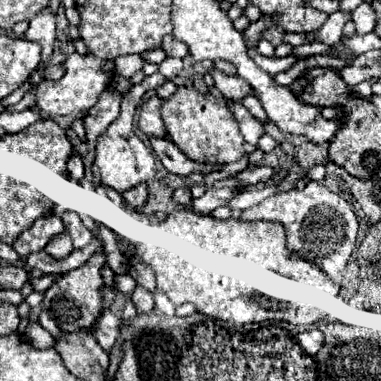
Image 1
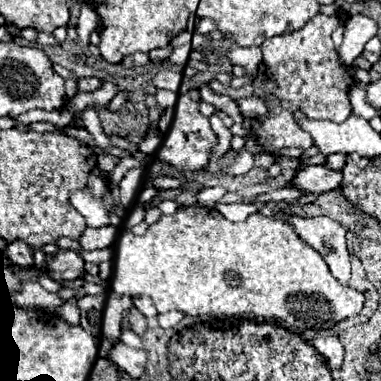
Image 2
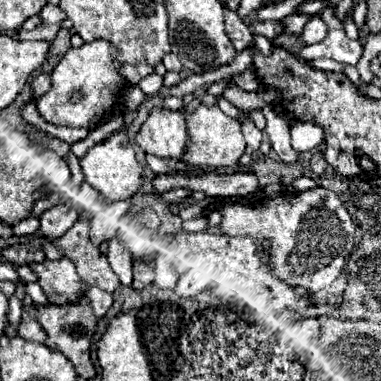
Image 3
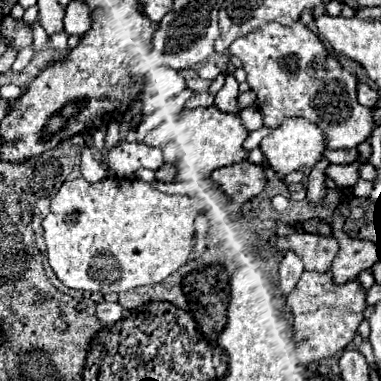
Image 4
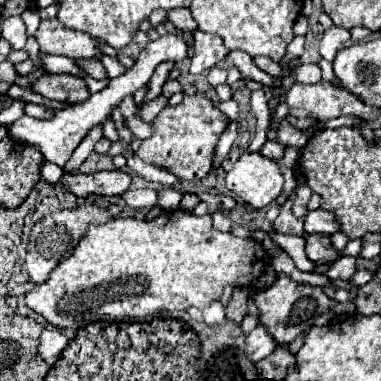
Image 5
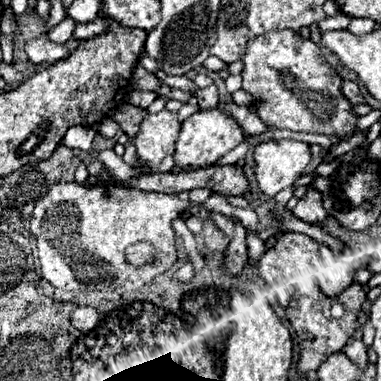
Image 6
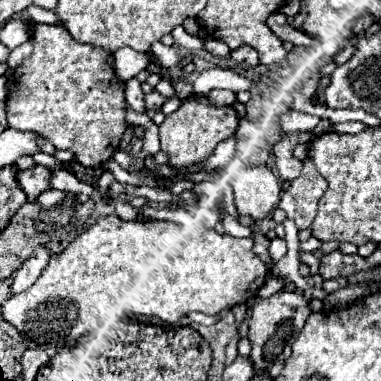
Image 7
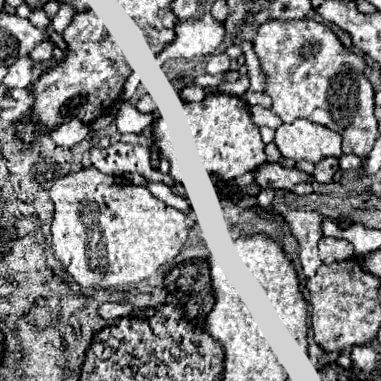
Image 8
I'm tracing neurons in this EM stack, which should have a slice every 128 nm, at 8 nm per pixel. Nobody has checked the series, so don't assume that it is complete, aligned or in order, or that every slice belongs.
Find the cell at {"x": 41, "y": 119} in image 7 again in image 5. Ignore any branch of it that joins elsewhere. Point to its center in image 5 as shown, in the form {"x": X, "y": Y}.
{"x": 54, "y": 39}

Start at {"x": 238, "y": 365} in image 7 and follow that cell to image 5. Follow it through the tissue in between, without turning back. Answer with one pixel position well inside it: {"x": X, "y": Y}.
{"x": 260, "y": 346}

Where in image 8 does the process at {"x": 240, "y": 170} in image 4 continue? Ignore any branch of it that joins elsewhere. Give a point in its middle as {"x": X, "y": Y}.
{"x": 270, "y": 176}

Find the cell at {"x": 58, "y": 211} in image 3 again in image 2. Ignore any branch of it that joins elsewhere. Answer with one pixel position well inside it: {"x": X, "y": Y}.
{"x": 63, "y": 266}

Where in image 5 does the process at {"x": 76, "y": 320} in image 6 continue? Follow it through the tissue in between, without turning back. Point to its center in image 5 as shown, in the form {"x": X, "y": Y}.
{"x": 52, "y": 343}

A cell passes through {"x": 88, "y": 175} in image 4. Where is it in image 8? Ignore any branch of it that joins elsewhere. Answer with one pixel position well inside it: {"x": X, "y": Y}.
{"x": 68, "y": 135}

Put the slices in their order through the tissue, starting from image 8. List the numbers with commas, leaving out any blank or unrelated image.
8, 4, 6, 3, 1, 5, 2, 7

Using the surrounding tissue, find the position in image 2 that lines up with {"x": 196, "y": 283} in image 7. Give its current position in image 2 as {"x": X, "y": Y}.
{"x": 177, "y": 285}

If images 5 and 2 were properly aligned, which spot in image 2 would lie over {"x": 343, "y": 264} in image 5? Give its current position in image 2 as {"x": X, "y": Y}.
{"x": 48, "y": 267}

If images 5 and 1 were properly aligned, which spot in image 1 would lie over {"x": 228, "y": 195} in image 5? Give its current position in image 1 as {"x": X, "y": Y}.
{"x": 156, "y": 187}

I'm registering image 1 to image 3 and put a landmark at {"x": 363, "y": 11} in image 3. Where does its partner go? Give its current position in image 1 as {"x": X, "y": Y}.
{"x": 361, "y": 3}

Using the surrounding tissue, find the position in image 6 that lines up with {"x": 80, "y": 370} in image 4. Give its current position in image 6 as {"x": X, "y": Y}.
{"x": 73, "y": 370}

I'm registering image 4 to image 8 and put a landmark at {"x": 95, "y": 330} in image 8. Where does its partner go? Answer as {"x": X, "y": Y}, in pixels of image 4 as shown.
{"x": 107, "y": 327}

